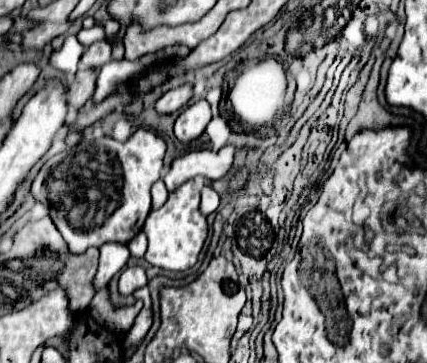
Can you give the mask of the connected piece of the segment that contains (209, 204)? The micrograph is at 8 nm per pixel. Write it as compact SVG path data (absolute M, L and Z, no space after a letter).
M205 186L201 192L201 212L205 216L209 216L217 208L219 208L219 194L211 186Z

